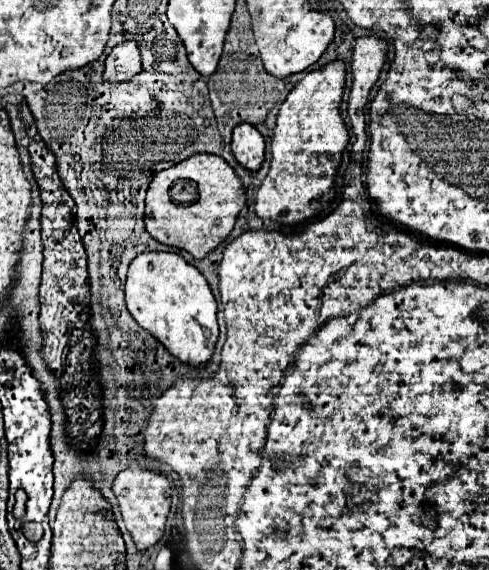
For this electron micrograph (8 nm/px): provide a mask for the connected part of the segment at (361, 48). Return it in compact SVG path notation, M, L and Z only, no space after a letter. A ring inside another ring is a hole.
M363 36L355 40L353 50L349 52L349 66L353 74L353 86L349 94L349 118L355 138L365 138L365 106L369 100L371 86L379 78L379 70L385 62L387 44L375 36Z

